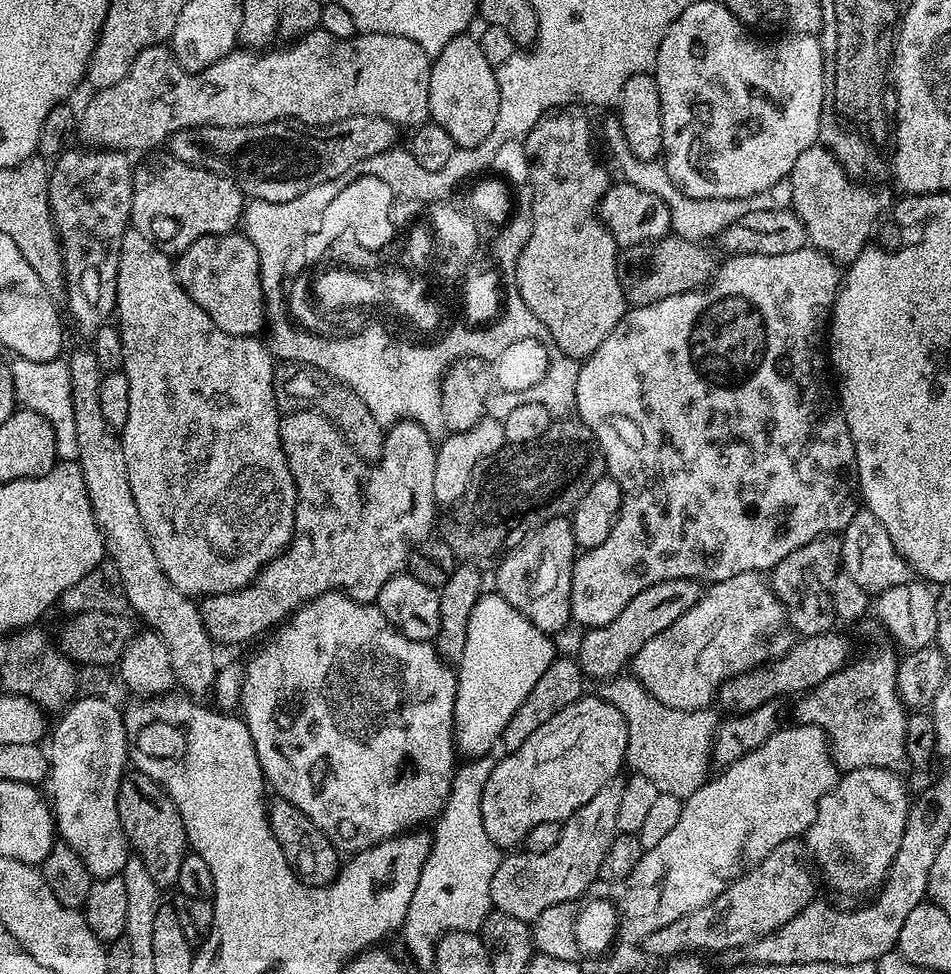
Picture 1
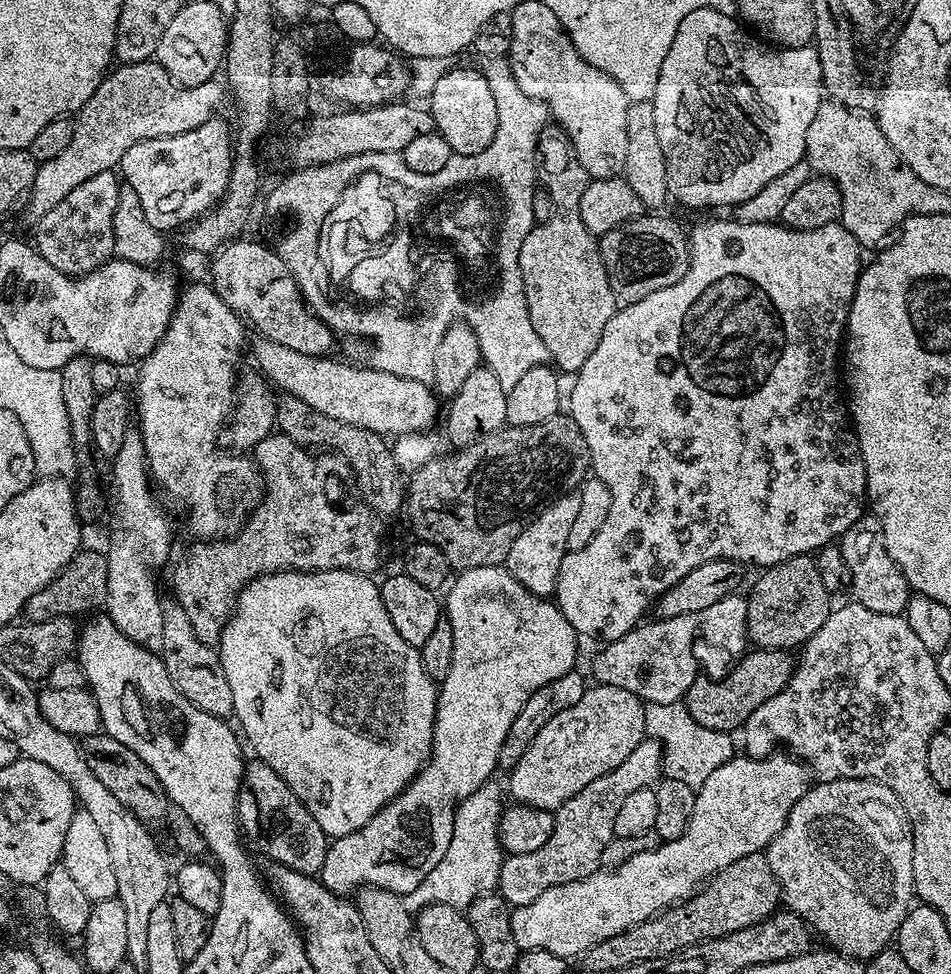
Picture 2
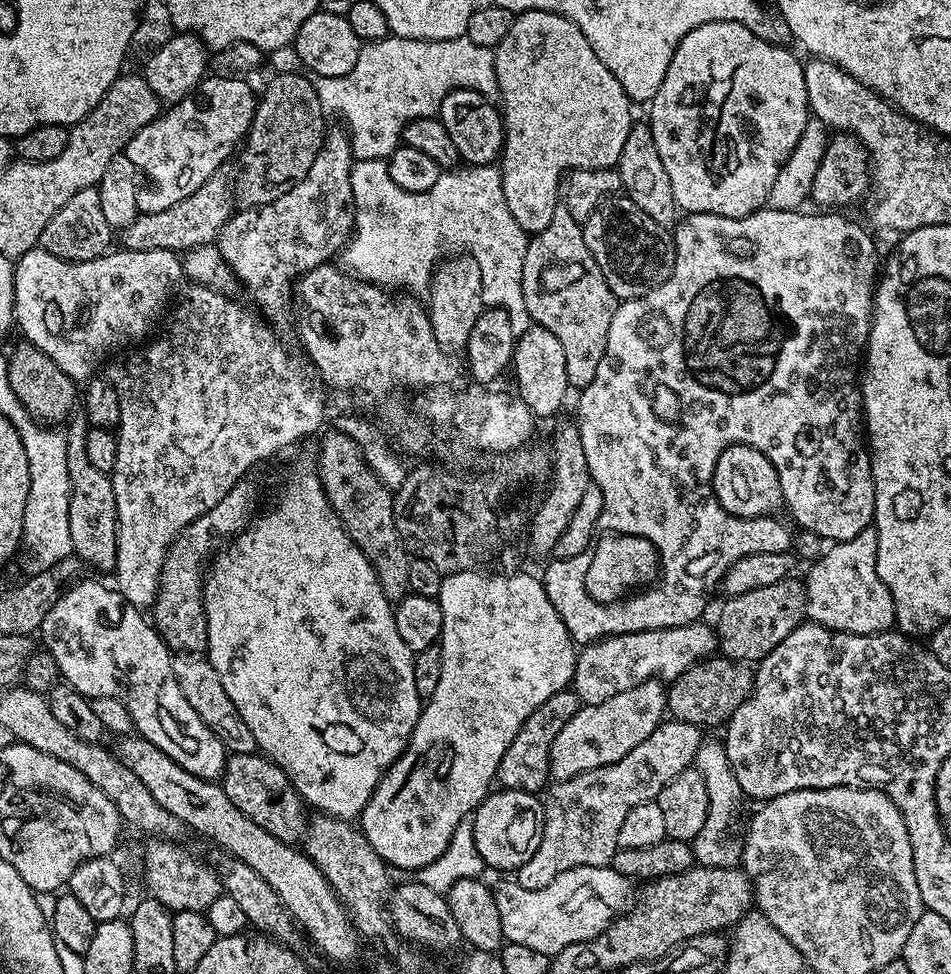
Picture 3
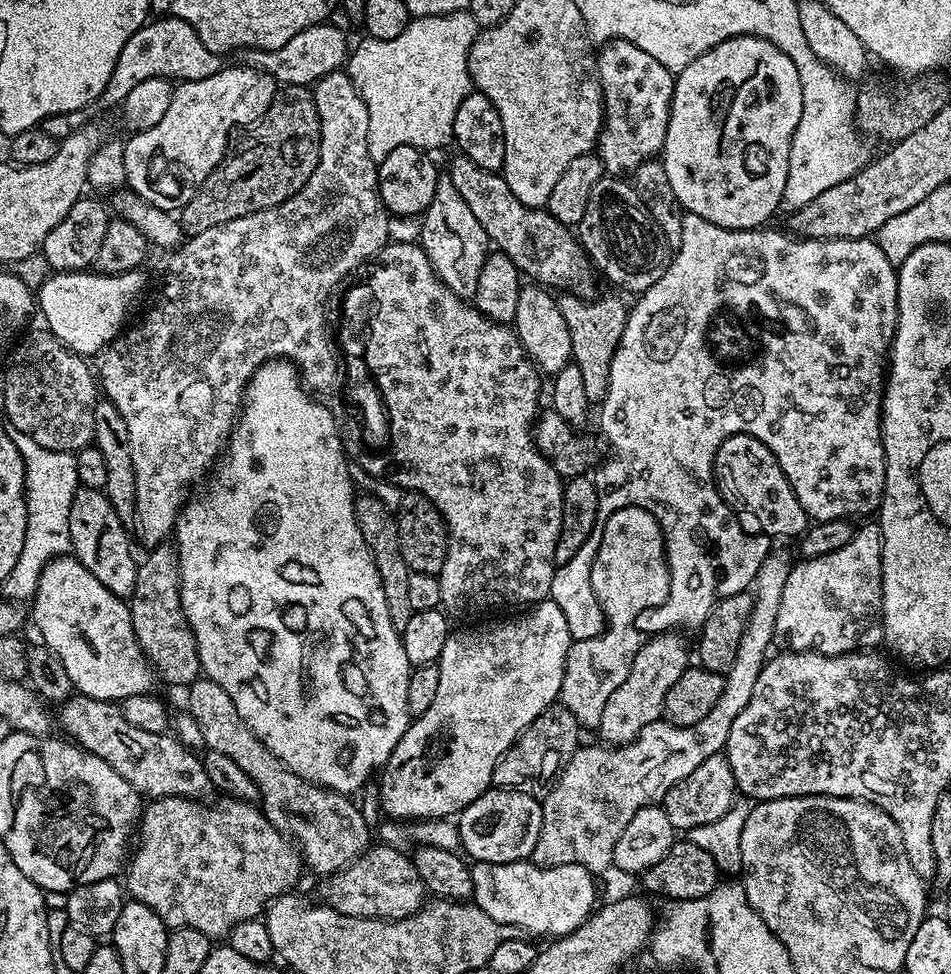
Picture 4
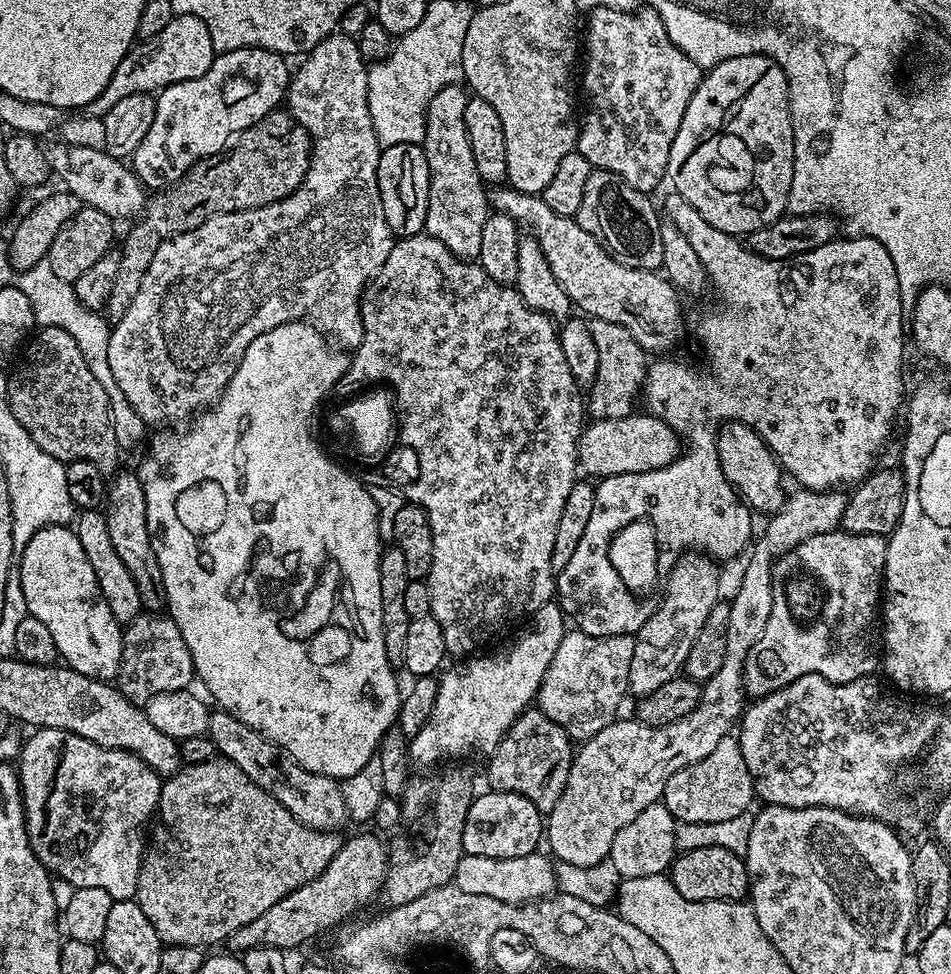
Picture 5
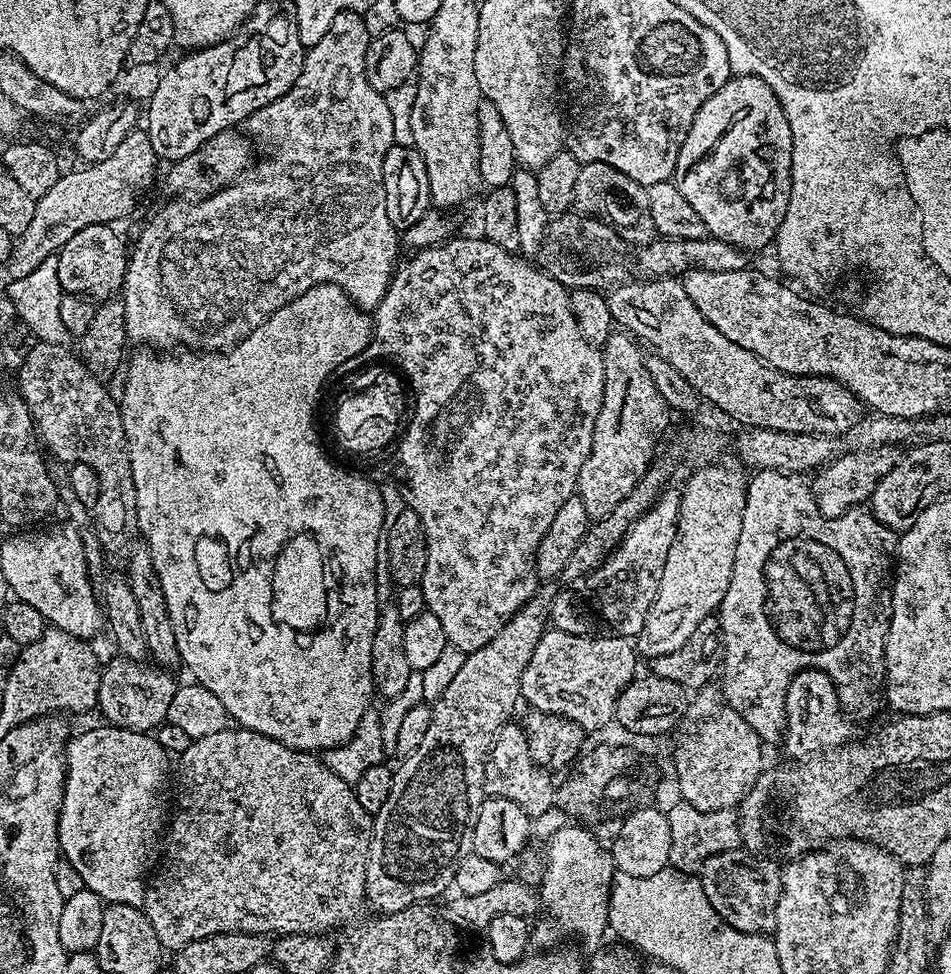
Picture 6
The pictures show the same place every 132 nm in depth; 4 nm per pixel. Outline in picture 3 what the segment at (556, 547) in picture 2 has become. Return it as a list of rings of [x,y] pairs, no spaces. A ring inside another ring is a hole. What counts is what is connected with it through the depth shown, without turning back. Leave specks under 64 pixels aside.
[[[569,420],[562,421],[552,432],[552,479],[548,491],[544,493],[544,500],[532,513],[531,521],[526,528],[529,550],[534,555],[545,558],[551,557],[558,538],[562,538],[562,530],[566,530],[566,525],[570,522],[570,517],[574,514],[586,486],[593,484],[590,466],[586,466],[586,450],[582,450],[579,423]]]

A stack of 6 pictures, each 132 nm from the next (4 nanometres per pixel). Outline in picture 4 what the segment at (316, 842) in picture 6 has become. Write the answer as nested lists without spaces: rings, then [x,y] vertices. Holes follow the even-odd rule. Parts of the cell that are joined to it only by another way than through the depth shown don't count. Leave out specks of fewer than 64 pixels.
[[[161,796],[153,799],[149,803],[152,804],[149,808],[147,805],[143,809],[142,819],[138,824],[138,840],[140,836],[140,845],[137,846],[136,853],[134,853],[134,848],[130,856],[130,863],[126,868],[126,876],[128,872],[126,892],[131,899],[150,906],[150,910],[154,910],[154,914],[158,914],[158,918],[162,918],[162,922],[169,930],[173,928],[193,928],[194,930],[202,930],[202,934],[213,938],[219,938],[219,936],[220,938],[227,937],[228,931],[234,926],[238,926],[238,922],[257,919],[277,896],[291,893],[295,889],[292,887],[300,880],[300,868],[302,872],[302,853],[300,849],[296,847],[289,837],[276,829],[264,817],[263,811],[255,803],[246,800],[233,800],[231,798],[220,798],[217,801],[217,804],[204,804],[208,802],[187,800],[181,796]]]

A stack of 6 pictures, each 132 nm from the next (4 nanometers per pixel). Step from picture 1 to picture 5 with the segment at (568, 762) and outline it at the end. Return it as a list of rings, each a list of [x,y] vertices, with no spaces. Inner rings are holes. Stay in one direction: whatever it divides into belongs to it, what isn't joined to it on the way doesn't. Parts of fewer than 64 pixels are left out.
[[[685,554],[672,568],[661,595],[658,610],[634,636],[636,645],[634,646],[634,658],[630,658],[630,674],[628,675],[628,692],[631,695],[634,694],[633,697],[639,698],[654,694],[658,686],[670,682],[684,672],[684,663],[690,654],[690,646],[694,646],[694,638],[698,638],[706,618],[710,618],[710,610],[714,610],[714,606],[722,600],[720,572],[716,568],[719,568],[717,561],[704,554]]]

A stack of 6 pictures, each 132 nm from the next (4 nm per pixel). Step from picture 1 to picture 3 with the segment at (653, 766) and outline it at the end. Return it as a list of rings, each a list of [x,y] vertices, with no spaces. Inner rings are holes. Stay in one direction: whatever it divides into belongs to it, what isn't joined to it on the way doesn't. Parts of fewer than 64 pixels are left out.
[[[701,743],[694,764],[703,771],[708,794],[706,822],[702,822],[702,830],[698,830],[698,834],[690,842],[696,864],[701,868],[737,867],[744,858],[744,842],[739,835],[732,833],[732,823],[740,812],[740,803],[745,803],[746,797],[738,786],[738,778],[734,778],[734,770],[730,766],[730,758],[726,758],[723,743]]]

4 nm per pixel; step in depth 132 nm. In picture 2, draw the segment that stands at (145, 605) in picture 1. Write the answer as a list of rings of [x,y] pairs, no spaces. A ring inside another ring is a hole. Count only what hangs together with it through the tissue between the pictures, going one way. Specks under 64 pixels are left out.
[[[175,598],[165,599],[163,605],[164,625],[160,652],[166,666],[166,674],[170,674],[170,682],[174,682],[176,689],[198,710],[206,710],[206,714],[211,716],[231,717],[234,697],[230,695],[230,685],[222,671],[219,651],[213,645],[198,642],[198,638],[194,638],[190,618],[186,618],[186,610],[182,610]]]

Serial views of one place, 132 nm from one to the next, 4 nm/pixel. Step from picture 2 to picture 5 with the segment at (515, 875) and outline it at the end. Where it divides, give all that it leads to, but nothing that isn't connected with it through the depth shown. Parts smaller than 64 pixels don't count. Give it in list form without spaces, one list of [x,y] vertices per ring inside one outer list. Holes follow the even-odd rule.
[[[796,490],[796,493],[785,499],[784,505],[767,517],[768,525],[764,533],[757,535],[754,547],[751,549],[752,557],[740,576],[740,585],[736,588],[736,597],[730,600],[730,626],[726,626],[726,658],[722,658],[722,666],[714,678],[703,681],[700,701],[686,718],[682,718],[673,724],[667,724],[661,728],[646,726],[641,720],[629,718],[617,718],[610,726],[606,726],[598,734],[583,741],[578,751],[572,757],[570,774],[566,778],[566,786],[558,798],[552,812],[546,816],[546,844],[552,847],[551,855],[561,862],[572,866],[594,866],[608,859],[612,843],[618,830],[622,826],[630,826],[646,806],[657,803],[663,797],[666,790],[666,782],[674,778],[678,770],[690,766],[694,762],[704,760],[722,742],[722,738],[729,735],[737,727],[738,721],[746,711],[746,693],[744,687],[744,663],[750,650],[758,642],[764,630],[766,622],[770,618],[770,610],[774,602],[772,593],[772,570],[774,558],[785,556],[792,548],[797,548],[806,538],[814,538],[818,534],[837,531],[841,527],[844,511],[849,502],[847,495],[840,490],[831,492],[810,492]]]

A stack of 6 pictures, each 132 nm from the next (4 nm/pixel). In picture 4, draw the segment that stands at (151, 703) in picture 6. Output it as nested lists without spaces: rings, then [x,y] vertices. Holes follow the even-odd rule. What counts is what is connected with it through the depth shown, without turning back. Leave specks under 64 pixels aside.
[[[171,543],[155,545],[145,560],[139,561],[136,585],[130,597],[132,625],[140,643],[140,649],[152,671],[168,684],[193,684],[201,675],[198,646],[190,622],[182,610],[180,601],[180,559]]]

